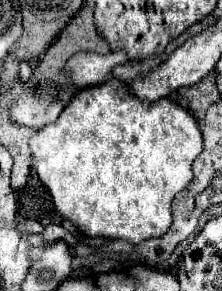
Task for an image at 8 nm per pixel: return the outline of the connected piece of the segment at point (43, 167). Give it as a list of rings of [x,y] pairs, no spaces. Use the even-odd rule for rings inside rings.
[[[110,78],[104,84],[96,84],[96,86],[88,86],[88,88],[80,90],[68,102],[68,106],[62,110],[62,114],[58,116],[58,120],[54,124],[38,130],[30,138],[30,150],[32,150],[32,156],[34,156],[34,168],[36,168],[42,184],[50,190],[56,210],[64,218],[68,218],[82,234],[86,234],[86,236],[102,236],[102,238],[120,238],[120,240],[126,240],[130,244],[140,244],[142,240],[148,240],[152,236],[162,236],[170,228],[170,224],[172,224],[170,204],[172,204],[174,196],[178,192],[182,192],[192,182],[192,178],[194,178],[192,176],[192,162],[198,158],[198,154],[204,150],[204,146],[202,146],[200,126],[198,126],[196,118],[186,108],[178,106],[176,102],[172,102],[168,98],[160,98],[156,102],[140,100],[138,96],[134,96],[134,92],[130,92],[128,84],[120,82],[118,78]]]

